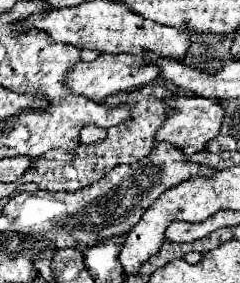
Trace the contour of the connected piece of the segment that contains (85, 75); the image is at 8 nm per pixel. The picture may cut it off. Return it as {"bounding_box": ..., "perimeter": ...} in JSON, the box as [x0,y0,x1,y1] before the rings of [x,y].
{"bounding_box":[67,53,161,103],"perimeter":[[[103,53],[99,55],[95,61],[91,63],[75,63],[75,67],[67,73],[67,87],[73,93],[85,95],[87,99],[93,99],[97,103],[103,101],[103,97],[117,93],[117,91],[131,91],[135,87],[147,85],[151,81],[155,81],[161,73],[161,69],[155,65],[157,63],[157,55],[155,53],[143,53],[143,55],[109,55]]]}

